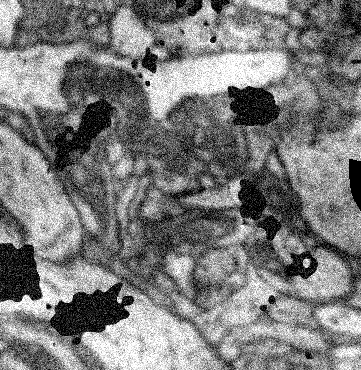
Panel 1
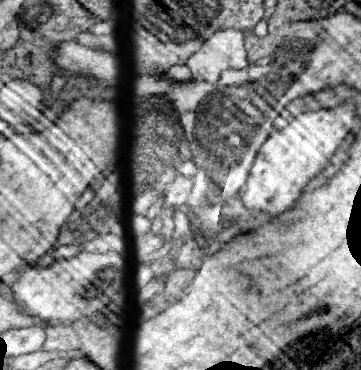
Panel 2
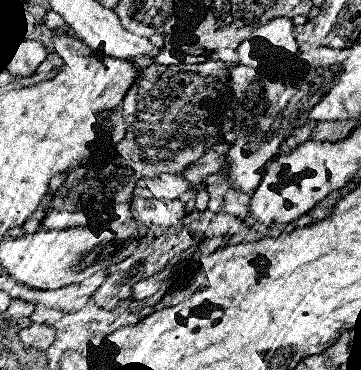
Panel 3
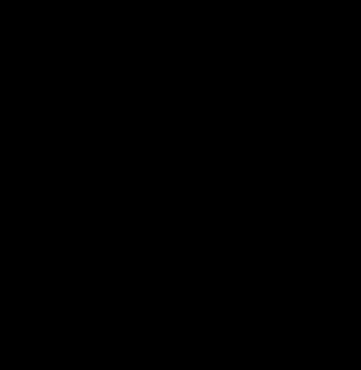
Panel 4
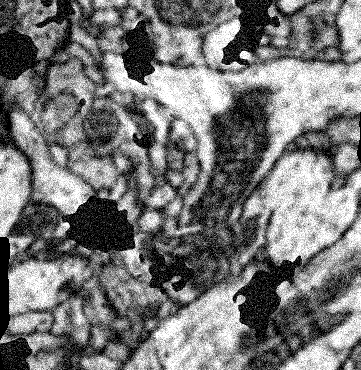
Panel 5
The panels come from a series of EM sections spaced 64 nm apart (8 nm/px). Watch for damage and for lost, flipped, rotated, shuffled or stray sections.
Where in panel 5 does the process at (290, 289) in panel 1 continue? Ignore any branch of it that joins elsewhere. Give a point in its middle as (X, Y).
(38, 284)

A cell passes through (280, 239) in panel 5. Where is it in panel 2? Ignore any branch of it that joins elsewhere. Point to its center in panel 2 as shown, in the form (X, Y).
(292, 156)

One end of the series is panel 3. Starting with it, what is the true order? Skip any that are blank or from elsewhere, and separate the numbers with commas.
3, 2, 1, 5

